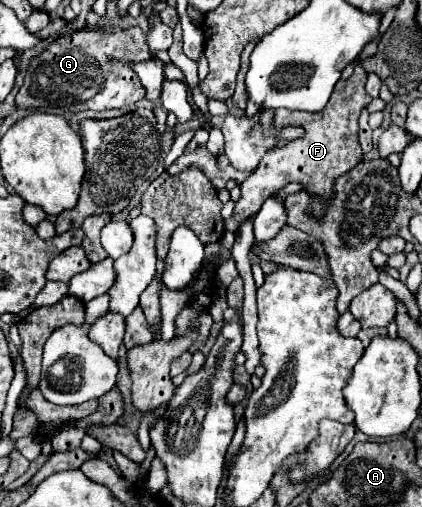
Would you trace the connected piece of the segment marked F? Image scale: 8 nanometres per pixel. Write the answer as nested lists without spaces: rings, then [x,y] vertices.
[[[356,65],[354,75],[350,79],[340,79],[336,83],[336,89],[330,97],[330,103],[324,109],[324,113],[330,115],[332,125],[322,125],[322,123],[310,121],[310,113],[306,113],[306,111],[278,109],[274,113],[274,129],[302,127],[304,135],[288,141],[282,147],[270,149],[262,157],[256,171],[252,171],[248,175],[248,179],[240,185],[242,187],[242,197],[236,201],[234,217],[244,221],[250,215],[258,213],[260,205],[270,195],[274,195],[278,189],[282,189],[284,185],[288,185],[292,181],[300,183],[312,199],[328,201],[328,199],[334,197],[336,177],[350,171],[352,167],[356,167],[362,161],[362,147],[360,147],[360,141],[358,141],[358,129],[360,129],[358,119],[360,119],[360,111],[372,101],[372,97],[364,89],[364,83],[366,83],[366,71],[360,65]]]

